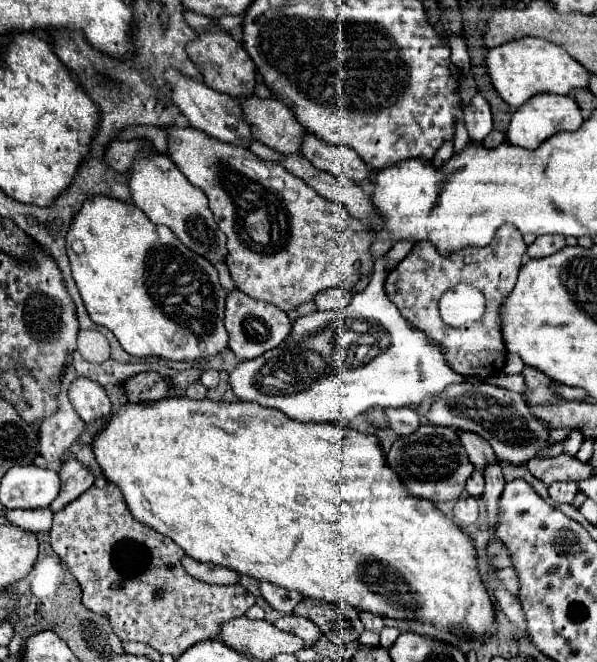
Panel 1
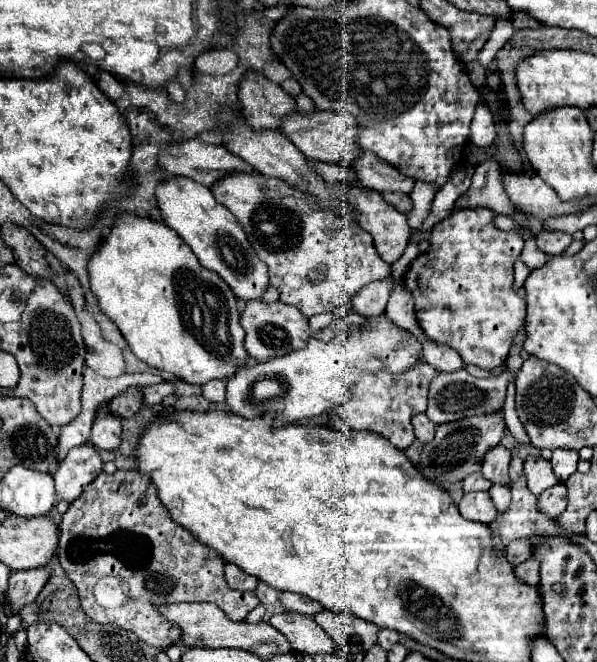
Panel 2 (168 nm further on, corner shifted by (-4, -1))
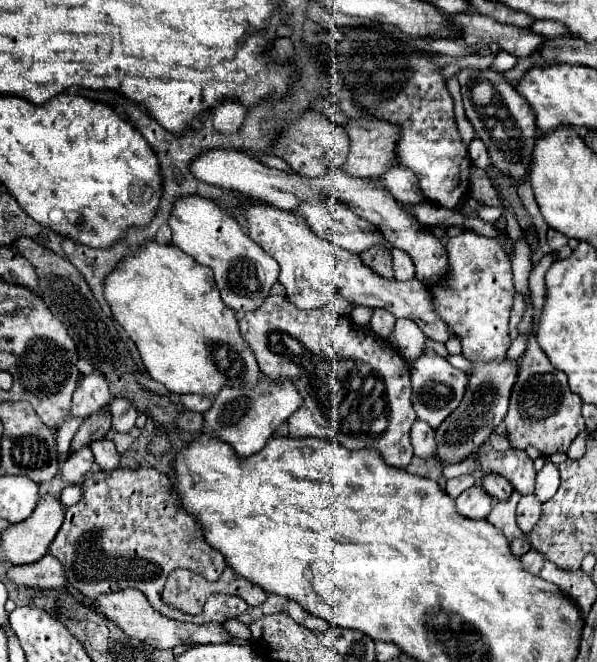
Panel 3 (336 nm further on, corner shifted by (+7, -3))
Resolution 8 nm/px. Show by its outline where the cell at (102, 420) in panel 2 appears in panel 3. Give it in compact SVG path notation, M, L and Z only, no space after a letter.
M97 440L91 444L91 450L95 454L95 462L99 464L101 472L109 474L109 472L121 468L121 456L111 440Z

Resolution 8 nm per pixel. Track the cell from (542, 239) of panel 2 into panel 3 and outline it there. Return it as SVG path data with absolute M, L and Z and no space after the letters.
M549 230L549 232L547 232L547 242L549 242L549 246L557 252L557 250L561 250L561 248L567 244L567 236L563 236L563 234L557 232L557 230Z

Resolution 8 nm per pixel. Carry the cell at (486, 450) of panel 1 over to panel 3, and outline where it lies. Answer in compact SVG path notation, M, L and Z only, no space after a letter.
M489 474L481 480L481 484L485 486L485 490L495 498L495 500L509 500L509 496L513 494L513 486L509 484L509 480L505 480L503 476L499 474Z

